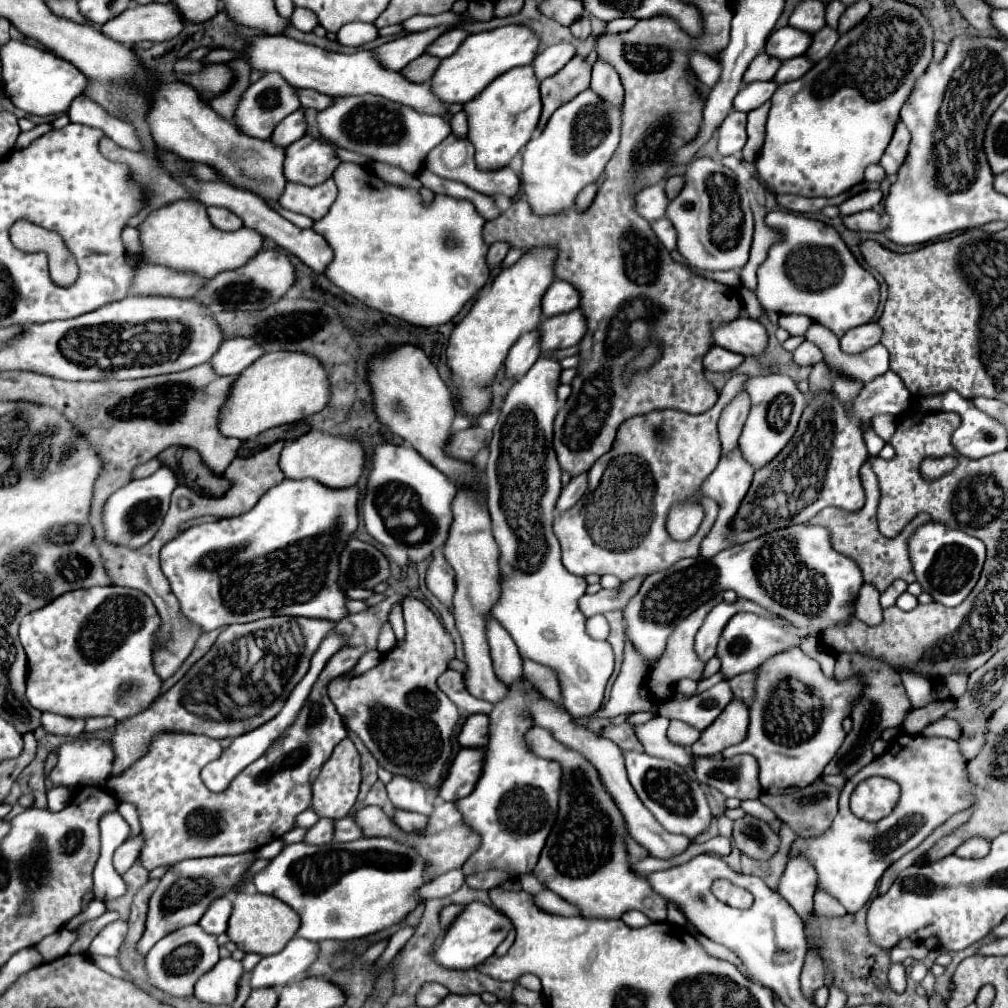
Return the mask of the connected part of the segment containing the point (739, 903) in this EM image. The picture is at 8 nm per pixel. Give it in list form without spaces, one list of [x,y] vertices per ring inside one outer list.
[[[715,881],[713,883],[713,893],[717,895],[717,899],[721,899],[723,903],[737,907],[737,909],[747,909],[753,903],[751,893],[742,888],[731,885],[729,881]]]

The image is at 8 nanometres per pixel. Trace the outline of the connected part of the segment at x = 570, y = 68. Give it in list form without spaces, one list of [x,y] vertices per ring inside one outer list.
[[[585,57],[571,59],[561,71],[541,81],[541,99],[543,99],[543,113],[537,125],[537,131],[543,131],[549,117],[559,109],[563,103],[571,101],[591,83],[591,65]]]

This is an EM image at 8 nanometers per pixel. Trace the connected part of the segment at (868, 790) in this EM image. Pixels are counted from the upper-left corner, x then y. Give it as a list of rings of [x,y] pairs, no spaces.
[[[867,779],[857,785],[851,795],[851,811],[863,821],[879,821],[887,817],[899,801],[901,789],[891,779]]]

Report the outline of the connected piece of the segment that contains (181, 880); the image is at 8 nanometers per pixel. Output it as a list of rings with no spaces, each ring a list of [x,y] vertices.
[[[257,851],[239,853],[239,855],[223,855],[223,857],[203,857],[203,859],[185,859],[181,863],[175,863],[167,869],[167,873],[161,877],[159,887],[151,895],[149,901],[149,915],[147,915],[147,929],[137,943],[139,953],[147,953],[159,939],[169,935],[171,931],[199,923],[207,907],[219,899],[227,897],[229,893],[235,893],[237,887],[245,881],[247,871],[251,869],[255,861]]]

